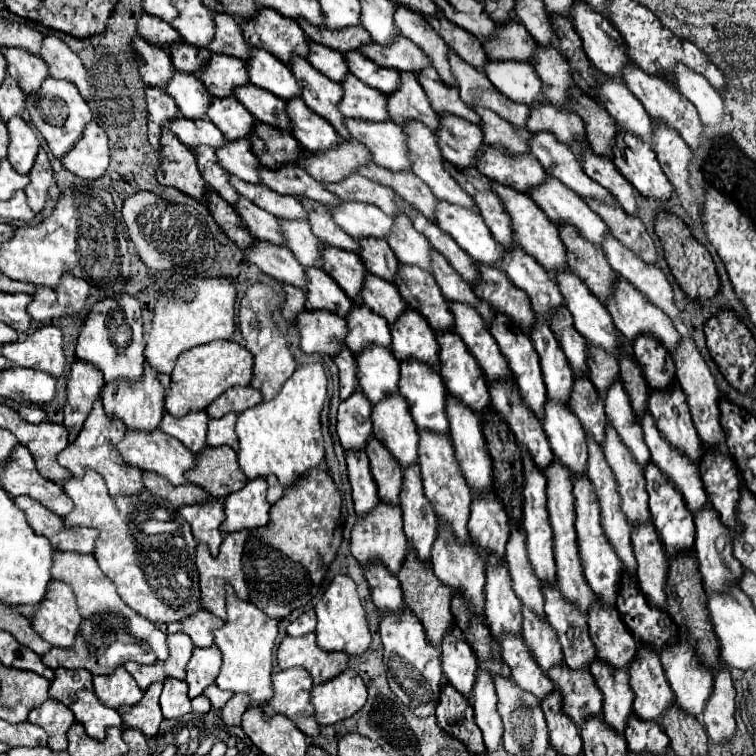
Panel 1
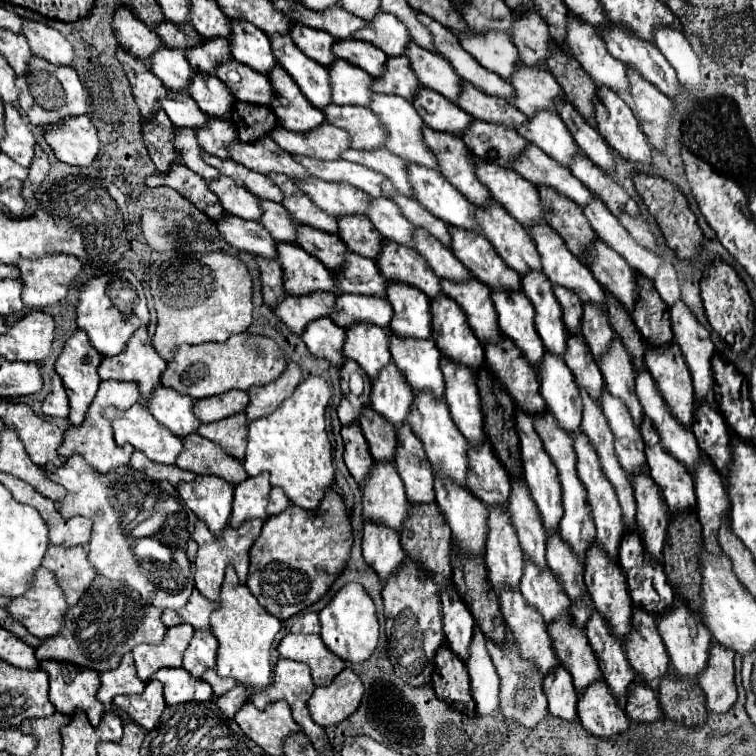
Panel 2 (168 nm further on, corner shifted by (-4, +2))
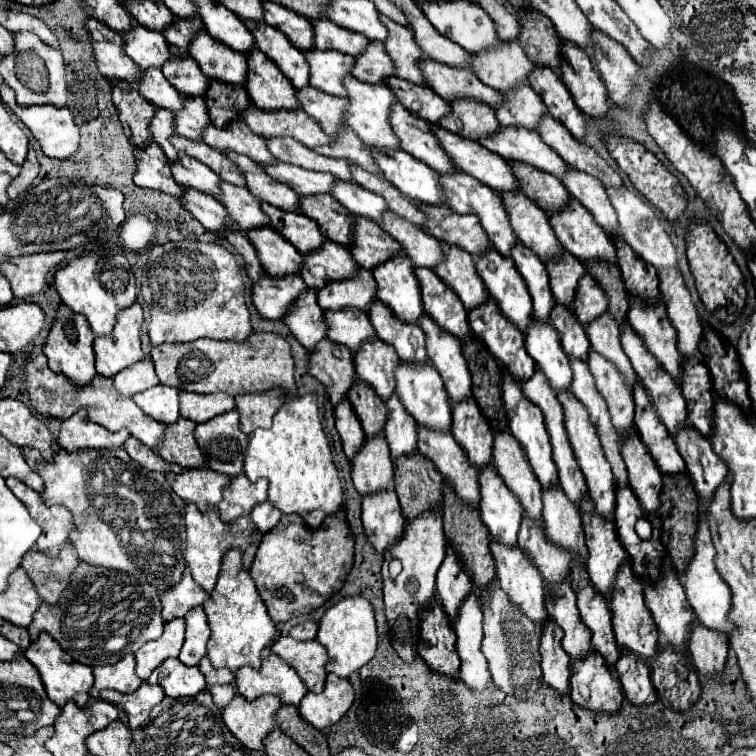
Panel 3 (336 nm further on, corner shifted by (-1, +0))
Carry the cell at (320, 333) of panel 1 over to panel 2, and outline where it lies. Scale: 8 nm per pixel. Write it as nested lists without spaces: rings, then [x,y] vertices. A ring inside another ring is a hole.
[[[312,293],[306,297],[290,295],[274,311],[292,329],[294,335],[302,337],[310,321],[330,317],[330,309],[334,307],[334,301],[336,297],[330,293]]]

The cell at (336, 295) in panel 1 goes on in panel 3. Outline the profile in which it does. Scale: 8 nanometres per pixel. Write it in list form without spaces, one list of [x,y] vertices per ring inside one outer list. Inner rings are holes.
[[[255,227],[247,233],[251,243],[255,243],[255,251],[263,269],[271,277],[283,277],[289,273],[299,273],[303,267],[303,255],[283,239],[273,227]]]

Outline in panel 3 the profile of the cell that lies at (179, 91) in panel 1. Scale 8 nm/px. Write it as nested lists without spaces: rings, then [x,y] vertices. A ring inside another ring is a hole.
[[[135,25],[135,31],[127,31],[127,35],[123,35],[125,41],[125,53],[141,67],[161,67],[169,57],[169,49],[167,49],[167,41],[163,35],[159,35],[159,31],[147,31],[139,25]]]

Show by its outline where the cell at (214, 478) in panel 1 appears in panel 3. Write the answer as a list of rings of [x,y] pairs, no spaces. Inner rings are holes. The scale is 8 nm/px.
[[[179,417],[179,423],[165,427],[165,435],[159,443],[159,455],[165,461],[177,463],[183,469],[205,467],[205,459],[193,437],[193,425],[195,425],[193,421]]]

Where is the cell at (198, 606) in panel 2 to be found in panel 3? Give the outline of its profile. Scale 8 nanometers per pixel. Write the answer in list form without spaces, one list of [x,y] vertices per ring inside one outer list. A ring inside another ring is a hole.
[[[189,569],[183,571],[183,577],[177,585],[169,587],[167,591],[163,591],[161,595],[161,603],[163,603],[163,619],[171,621],[177,617],[183,617],[191,607],[203,605],[203,601],[209,597],[207,591],[203,591],[203,587],[199,587]]]

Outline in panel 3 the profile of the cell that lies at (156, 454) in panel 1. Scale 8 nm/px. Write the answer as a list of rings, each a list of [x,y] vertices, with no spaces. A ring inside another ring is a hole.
[[[35,353],[31,355],[33,359],[29,359],[23,367],[25,371],[25,385],[27,385],[27,393],[31,399],[31,405],[37,409],[37,413],[41,413],[43,417],[55,417],[55,419],[69,419],[73,413],[77,413],[81,407],[87,409],[87,417],[103,427],[107,427],[109,431],[119,431],[119,429],[129,429],[129,433],[133,437],[137,437],[143,445],[151,447],[153,451],[157,451],[157,445],[163,437],[163,423],[155,423],[155,419],[151,419],[149,415],[143,415],[143,411],[133,403],[133,399],[123,399],[119,395],[119,391],[115,391],[113,379],[103,379],[101,375],[95,375],[95,379],[87,385],[87,387],[79,387],[75,383],[71,383],[71,379],[67,379],[65,375],[53,373],[47,365],[47,357],[43,353]]]

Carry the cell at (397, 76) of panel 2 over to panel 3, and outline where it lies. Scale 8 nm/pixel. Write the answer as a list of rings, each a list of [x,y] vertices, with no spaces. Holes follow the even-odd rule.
[[[369,41],[367,51],[363,51],[359,59],[355,59],[355,67],[351,71],[353,77],[365,83],[385,83],[385,79],[391,77],[393,73],[395,73],[393,61],[385,53],[383,43],[375,43],[375,41]]]

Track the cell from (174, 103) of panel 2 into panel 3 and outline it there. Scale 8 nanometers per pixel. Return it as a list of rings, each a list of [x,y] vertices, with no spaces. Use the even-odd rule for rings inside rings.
[[[149,67],[147,71],[141,71],[139,77],[139,93],[151,101],[155,107],[163,107],[169,109],[173,113],[177,113],[183,107],[183,97],[179,95],[179,91],[175,91],[175,87],[171,87],[171,83],[163,77],[161,69]]]

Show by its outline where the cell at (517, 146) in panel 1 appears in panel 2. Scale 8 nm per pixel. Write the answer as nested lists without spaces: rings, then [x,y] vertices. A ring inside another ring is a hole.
[[[462,83],[462,97],[458,99],[458,107],[462,107],[466,113],[470,113],[478,121],[496,123],[510,129],[526,125],[528,121],[528,117],[520,113],[514,105],[502,101],[500,97],[490,97],[486,93],[480,93],[470,83]]]

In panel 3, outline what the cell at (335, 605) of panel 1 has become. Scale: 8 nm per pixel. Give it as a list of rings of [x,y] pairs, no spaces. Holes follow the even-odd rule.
[[[347,597],[329,607],[319,621],[317,641],[327,649],[329,655],[327,673],[335,673],[345,679],[357,669],[361,669],[373,659],[377,649],[377,629],[371,603],[365,597]]]

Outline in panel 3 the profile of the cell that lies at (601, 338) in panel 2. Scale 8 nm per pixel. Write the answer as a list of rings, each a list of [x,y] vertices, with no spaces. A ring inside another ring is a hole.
[[[583,275],[583,279],[579,281],[573,311],[581,325],[587,325],[607,311],[607,295],[603,295],[603,289],[599,287],[599,283],[595,283],[595,279],[591,279],[591,275]]]

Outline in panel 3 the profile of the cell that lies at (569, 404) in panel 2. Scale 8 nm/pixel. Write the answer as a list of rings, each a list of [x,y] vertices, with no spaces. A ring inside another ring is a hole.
[[[531,319],[531,331],[525,335],[527,353],[535,359],[537,367],[547,375],[555,391],[567,389],[571,385],[571,367],[569,357],[565,355],[557,329],[547,321]]]

